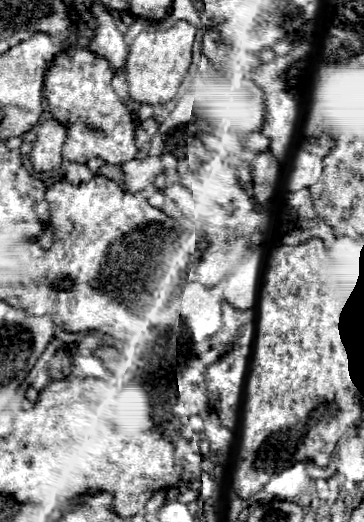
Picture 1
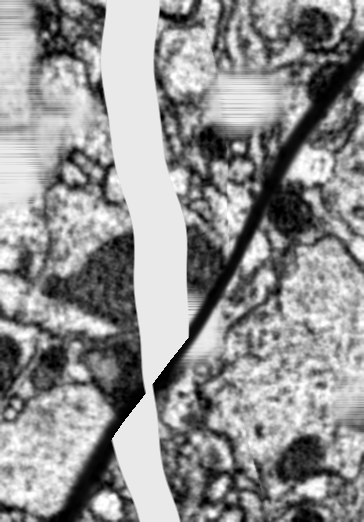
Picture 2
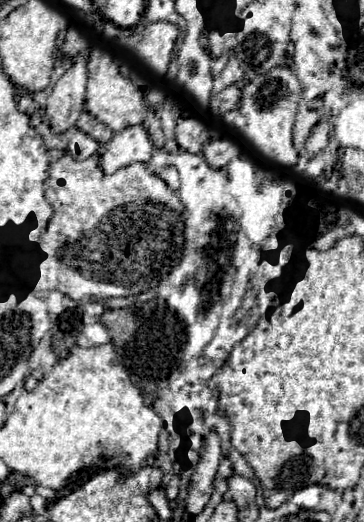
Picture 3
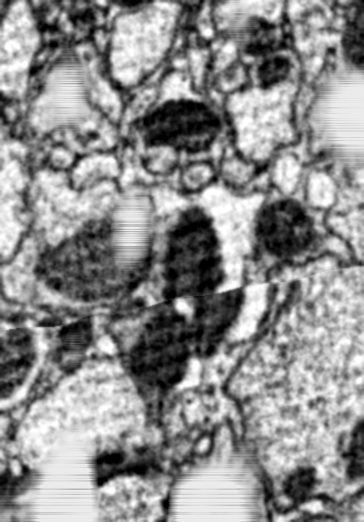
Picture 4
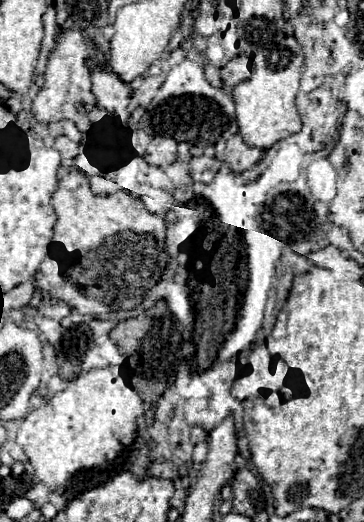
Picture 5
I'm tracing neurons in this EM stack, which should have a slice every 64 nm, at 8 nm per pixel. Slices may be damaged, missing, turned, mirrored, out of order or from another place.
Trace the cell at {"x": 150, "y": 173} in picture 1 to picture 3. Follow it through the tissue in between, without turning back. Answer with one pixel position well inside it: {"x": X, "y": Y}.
{"x": 128, "y": 146}

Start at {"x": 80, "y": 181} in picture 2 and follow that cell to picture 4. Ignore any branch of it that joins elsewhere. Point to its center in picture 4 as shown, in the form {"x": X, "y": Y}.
{"x": 61, "y": 158}

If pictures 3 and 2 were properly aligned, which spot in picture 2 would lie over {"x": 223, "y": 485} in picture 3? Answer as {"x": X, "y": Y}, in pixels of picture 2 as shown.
{"x": 228, "y": 491}

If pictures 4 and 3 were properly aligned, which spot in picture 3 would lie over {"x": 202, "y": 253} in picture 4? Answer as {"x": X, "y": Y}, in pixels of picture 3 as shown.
{"x": 227, "y": 237}

